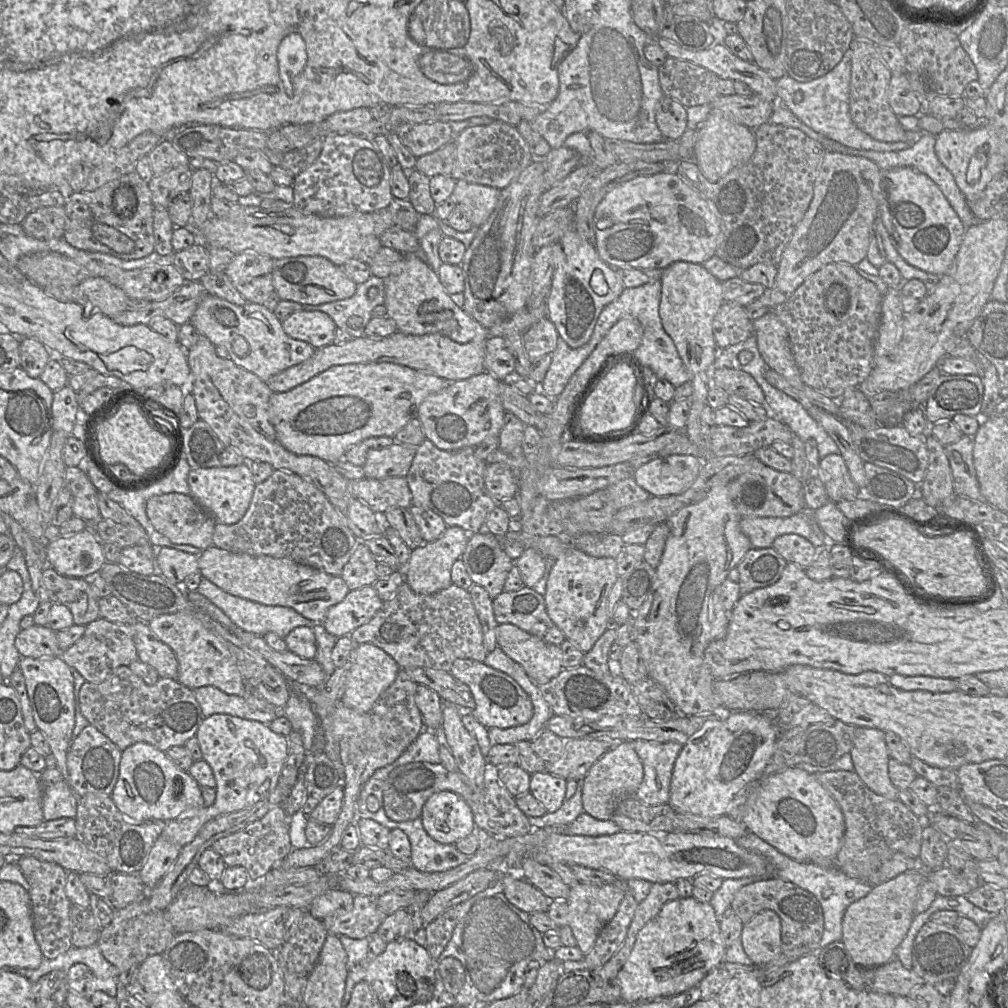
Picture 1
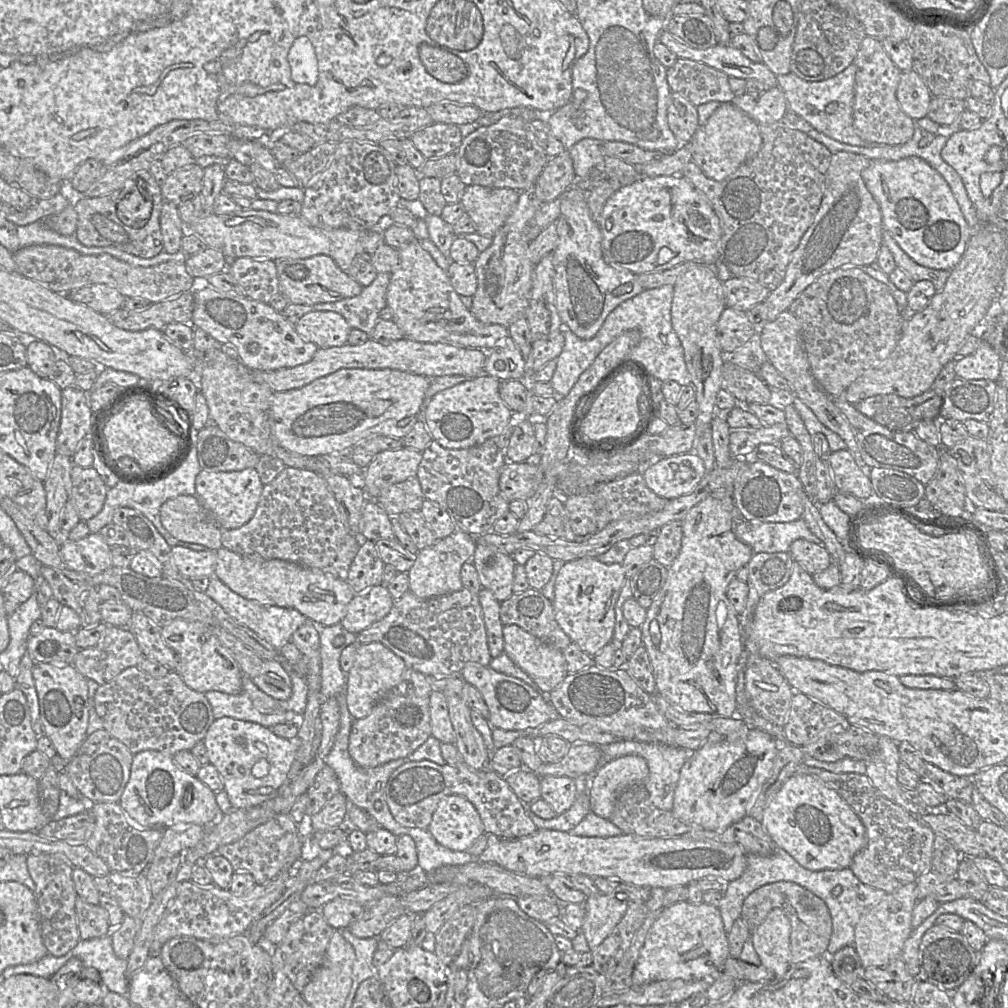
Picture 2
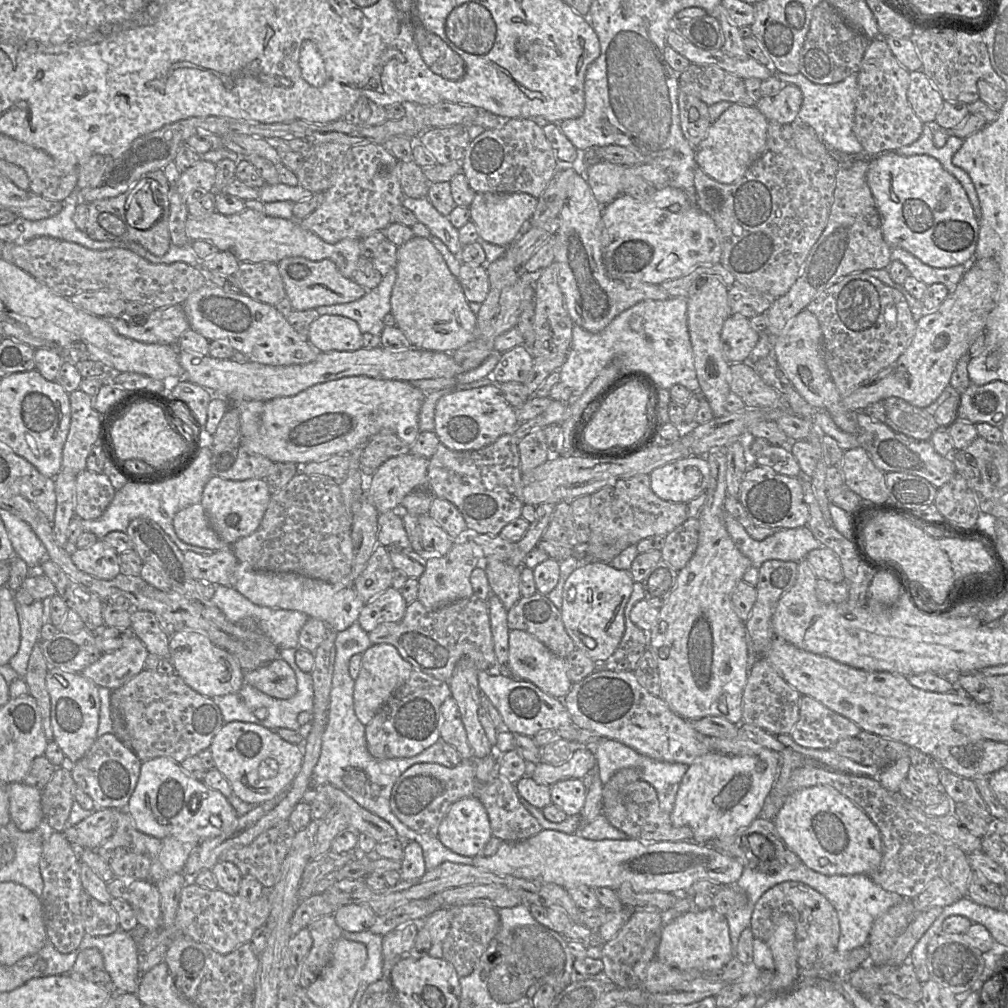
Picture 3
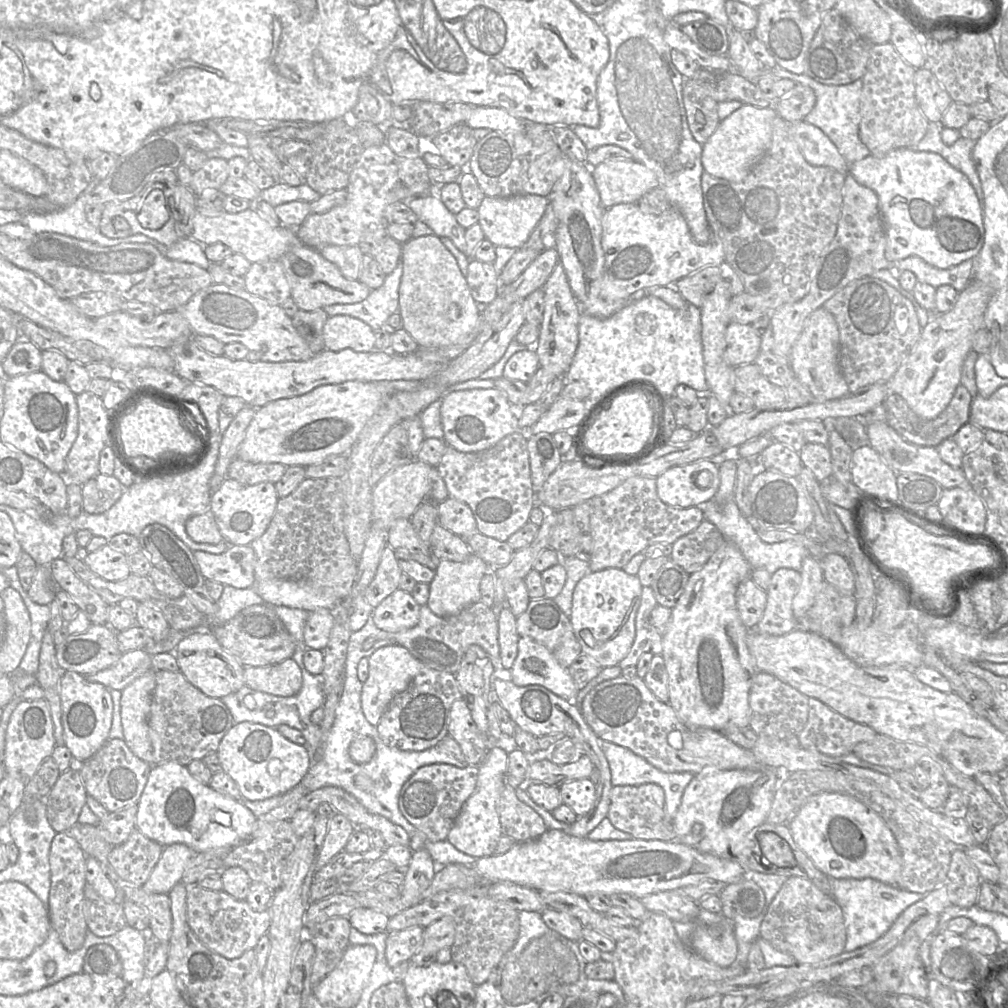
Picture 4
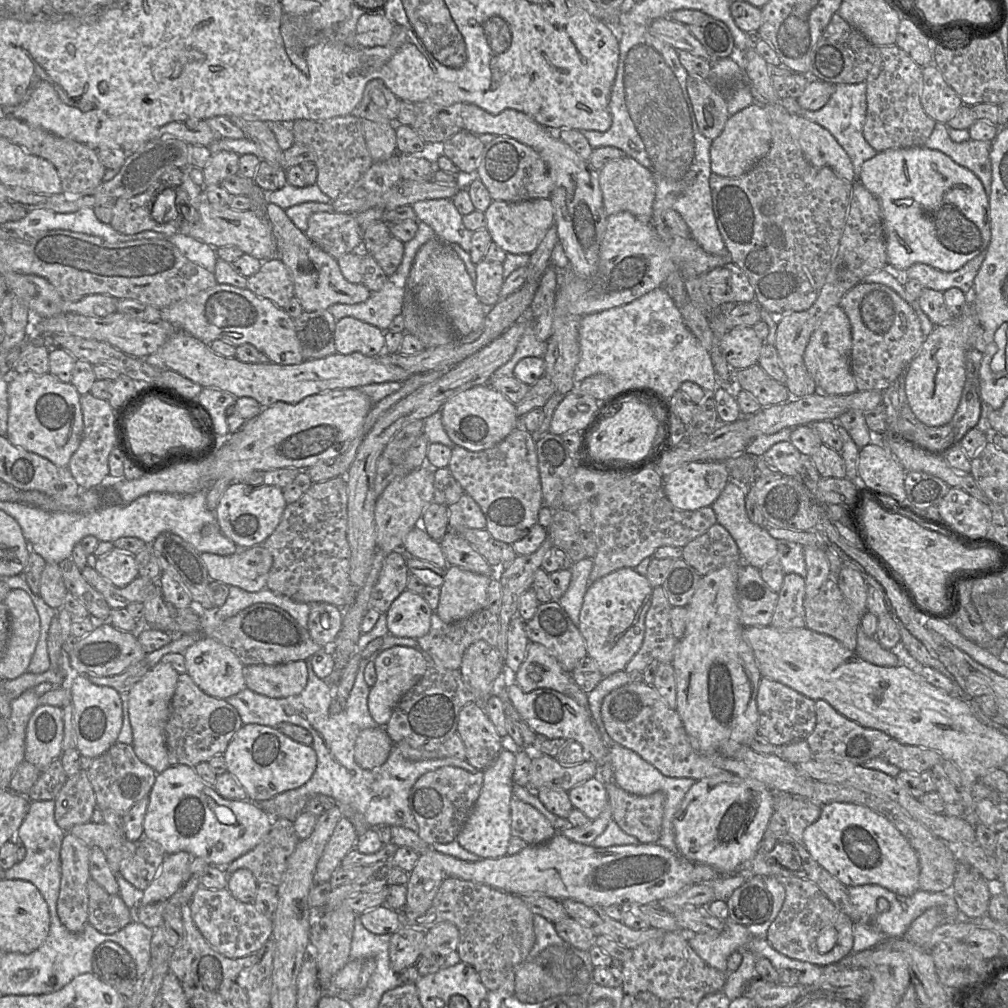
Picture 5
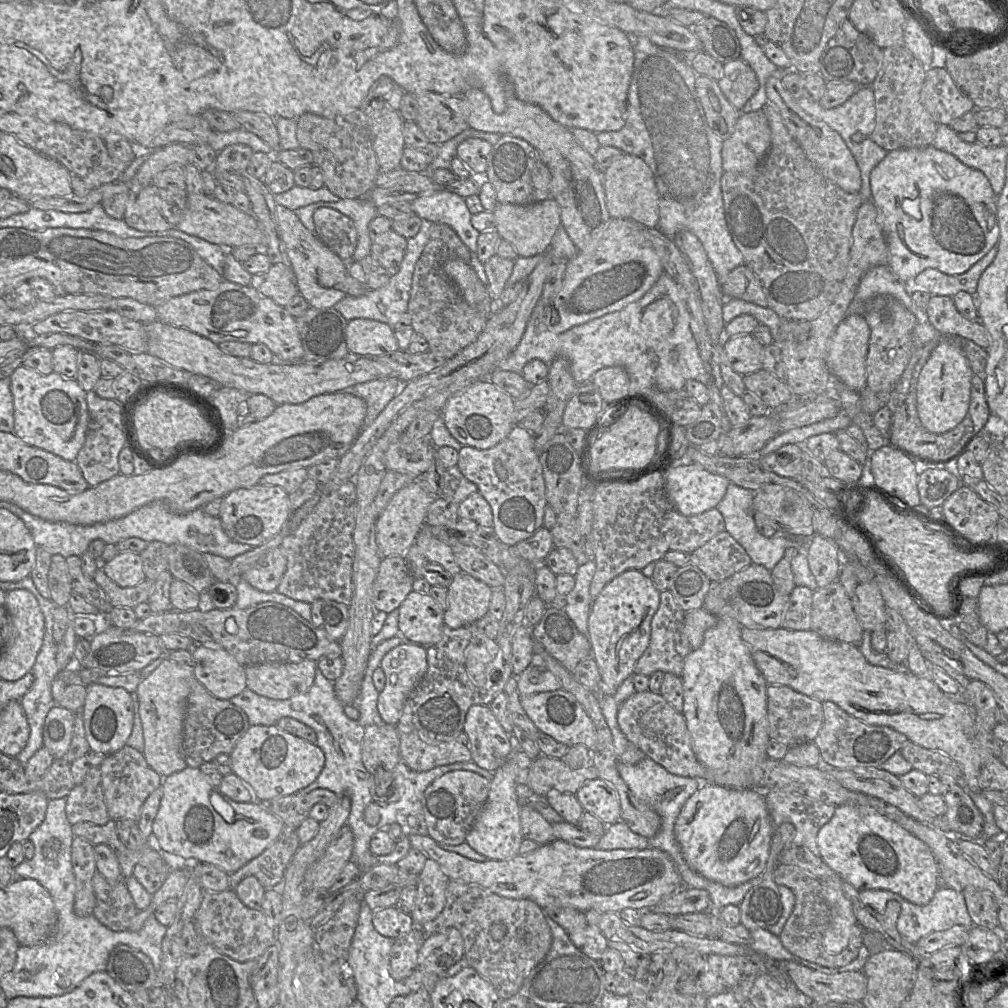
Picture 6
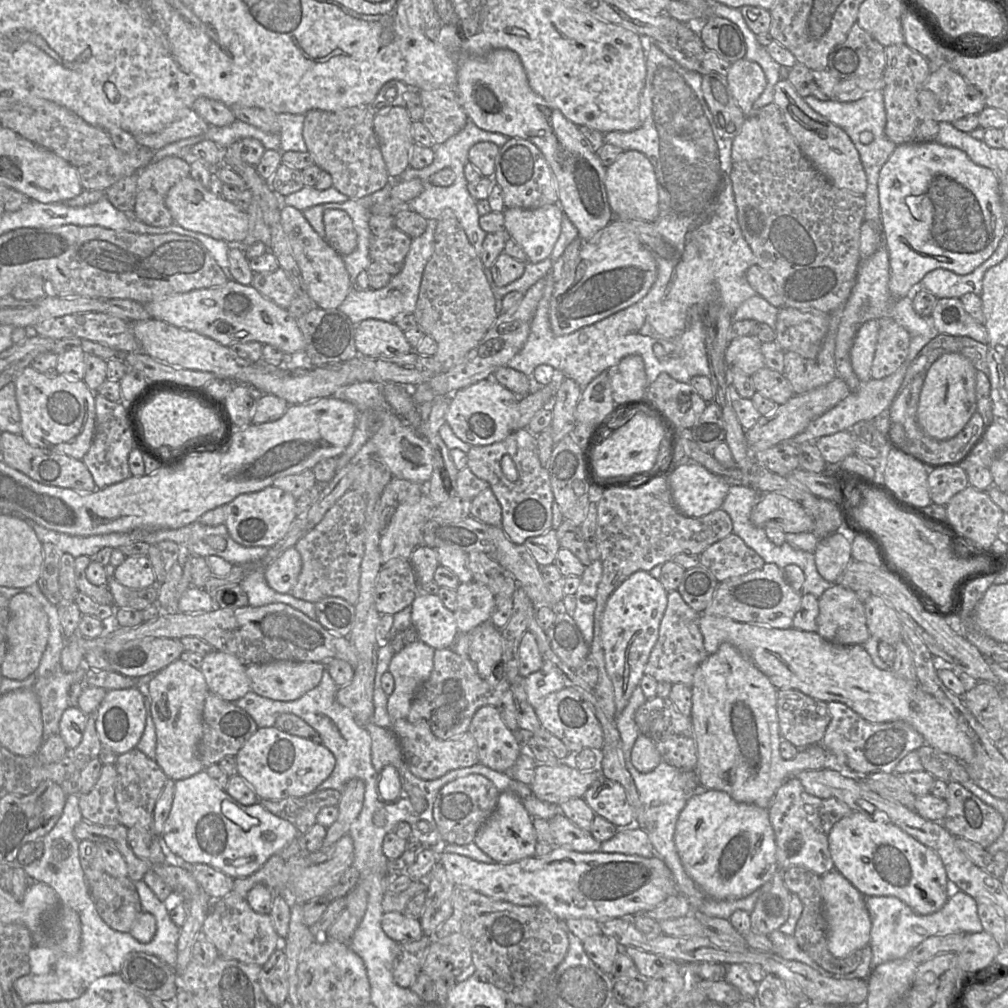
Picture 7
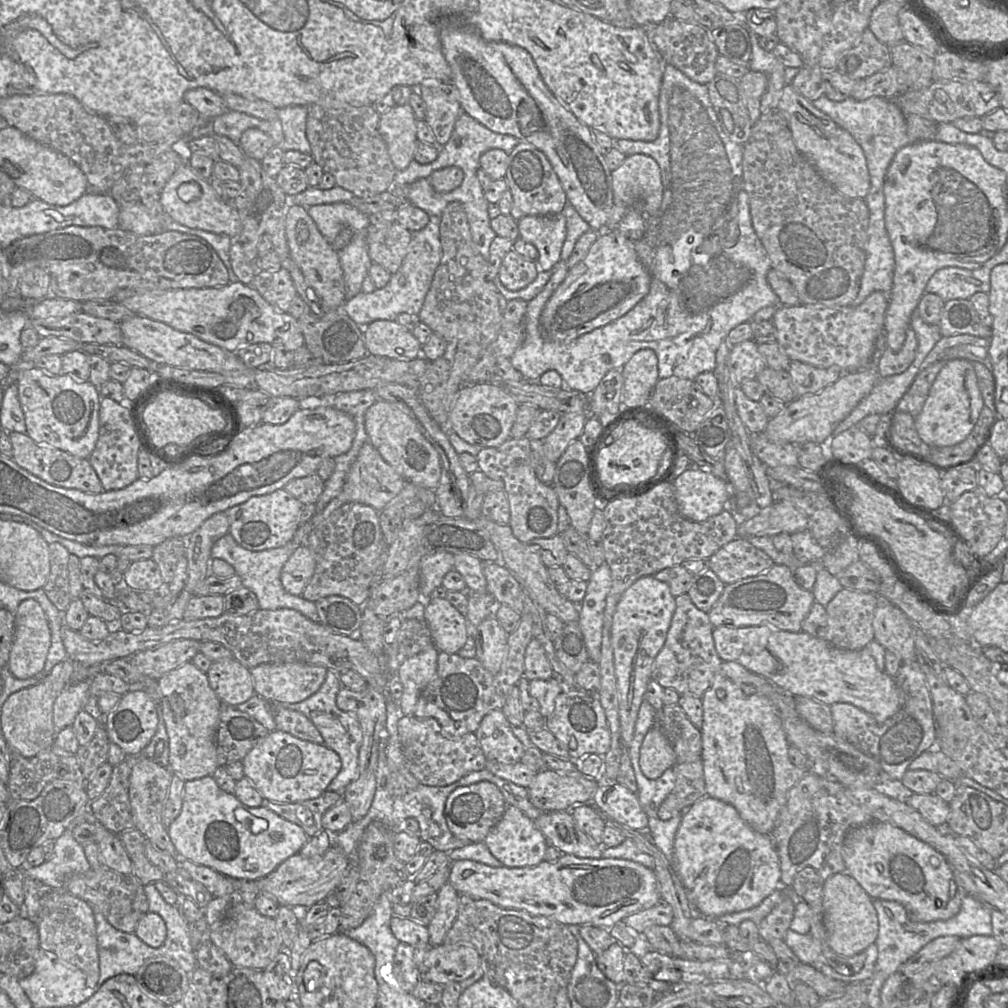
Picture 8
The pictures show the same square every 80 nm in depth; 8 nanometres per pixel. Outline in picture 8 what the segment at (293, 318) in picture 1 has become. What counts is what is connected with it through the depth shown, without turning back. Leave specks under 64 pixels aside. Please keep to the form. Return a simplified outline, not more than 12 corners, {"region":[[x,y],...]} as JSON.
{"region":[[396,320],[363,327],[367,354],[421,356],[422,344]]}

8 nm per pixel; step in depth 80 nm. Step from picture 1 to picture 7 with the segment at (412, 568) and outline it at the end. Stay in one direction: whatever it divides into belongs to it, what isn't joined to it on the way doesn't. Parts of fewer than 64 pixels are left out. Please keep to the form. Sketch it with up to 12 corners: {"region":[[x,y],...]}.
{"region":[[471,581],[455,591],[460,633],[491,619],[495,596]]}

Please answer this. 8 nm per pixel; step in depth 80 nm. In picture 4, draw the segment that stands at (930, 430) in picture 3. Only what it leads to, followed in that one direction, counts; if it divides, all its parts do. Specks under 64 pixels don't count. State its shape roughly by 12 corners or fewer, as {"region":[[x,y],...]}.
{"region":[[973,350],[960,384],[936,418],[918,416],[899,394],[887,395],[860,419],[886,421],[906,441],[937,447],[969,422],[978,394]]}

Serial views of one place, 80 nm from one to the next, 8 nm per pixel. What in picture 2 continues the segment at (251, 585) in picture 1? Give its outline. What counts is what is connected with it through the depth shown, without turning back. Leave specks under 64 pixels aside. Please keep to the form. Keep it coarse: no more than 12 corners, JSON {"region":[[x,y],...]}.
{"region":[[216,550],[214,577],[260,604],[340,624],[346,581],[279,559]]}

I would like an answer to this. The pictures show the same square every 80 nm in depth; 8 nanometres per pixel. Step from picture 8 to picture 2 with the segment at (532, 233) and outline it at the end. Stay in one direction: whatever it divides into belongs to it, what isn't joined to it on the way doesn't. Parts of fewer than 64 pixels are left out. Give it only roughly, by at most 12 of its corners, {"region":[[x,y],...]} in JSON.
{"region":[[466,186],[460,203],[493,238],[516,206],[510,188]]}

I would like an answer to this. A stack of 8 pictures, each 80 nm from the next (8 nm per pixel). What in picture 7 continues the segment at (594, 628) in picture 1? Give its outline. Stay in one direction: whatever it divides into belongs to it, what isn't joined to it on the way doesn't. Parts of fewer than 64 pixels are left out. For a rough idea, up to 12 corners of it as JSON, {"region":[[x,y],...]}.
{"region":[[637,571],[600,619],[620,714],[645,675],[668,592]]}

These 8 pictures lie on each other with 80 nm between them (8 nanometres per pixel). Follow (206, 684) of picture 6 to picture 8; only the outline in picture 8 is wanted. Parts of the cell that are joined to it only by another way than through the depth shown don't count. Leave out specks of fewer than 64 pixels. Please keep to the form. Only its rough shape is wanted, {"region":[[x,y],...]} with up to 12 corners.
{"region":[[235,658],[212,661],[206,674],[222,703],[255,694],[250,669]]}

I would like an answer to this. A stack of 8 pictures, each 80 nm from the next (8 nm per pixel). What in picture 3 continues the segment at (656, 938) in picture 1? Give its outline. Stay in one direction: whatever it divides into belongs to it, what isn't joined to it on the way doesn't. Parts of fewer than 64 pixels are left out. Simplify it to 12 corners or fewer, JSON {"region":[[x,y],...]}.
{"region":[[708,908],[662,927],[657,956],[706,972],[734,957],[726,917]]}

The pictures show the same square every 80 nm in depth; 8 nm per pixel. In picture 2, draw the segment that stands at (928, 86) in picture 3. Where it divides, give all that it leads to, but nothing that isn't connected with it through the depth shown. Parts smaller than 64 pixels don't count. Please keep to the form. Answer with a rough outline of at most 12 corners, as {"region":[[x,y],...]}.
{"region":[[901,73],[896,98],[914,120],[926,117],[932,97],[919,74]]}

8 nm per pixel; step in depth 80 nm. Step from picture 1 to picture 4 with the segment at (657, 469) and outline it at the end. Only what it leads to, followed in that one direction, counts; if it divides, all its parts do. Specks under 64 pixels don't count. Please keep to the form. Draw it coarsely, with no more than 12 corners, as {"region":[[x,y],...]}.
{"region":[[719,464],[674,466],[656,477],[659,498],[676,508],[713,499]]}

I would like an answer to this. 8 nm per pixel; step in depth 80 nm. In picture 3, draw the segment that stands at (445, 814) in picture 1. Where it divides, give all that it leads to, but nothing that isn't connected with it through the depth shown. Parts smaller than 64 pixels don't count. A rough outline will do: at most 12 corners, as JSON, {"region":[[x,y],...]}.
{"region":[[474,796],[453,803],[437,837],[457,854],[480,855],[492,837]]}

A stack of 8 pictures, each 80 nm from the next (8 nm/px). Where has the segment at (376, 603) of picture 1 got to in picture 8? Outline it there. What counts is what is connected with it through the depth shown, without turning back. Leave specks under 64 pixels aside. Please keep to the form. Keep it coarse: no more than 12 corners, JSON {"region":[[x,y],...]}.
{"region":[[446,599],[426,600],[423,620],[439,652],[458,653],[472,637]]}

